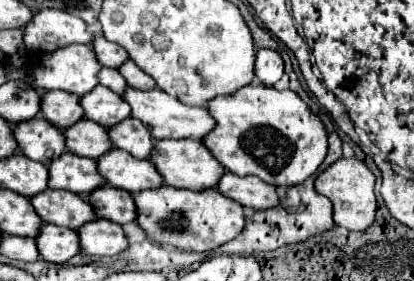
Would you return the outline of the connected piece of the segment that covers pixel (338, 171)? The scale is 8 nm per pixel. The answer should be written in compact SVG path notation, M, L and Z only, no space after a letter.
M339 158L335 164L331 164L327 170L323 170L315 180L315 190L333 202L333 220L337 226L347 228L351 232L361 232L371 226L375 220L375 176L373 172L357 158Z

